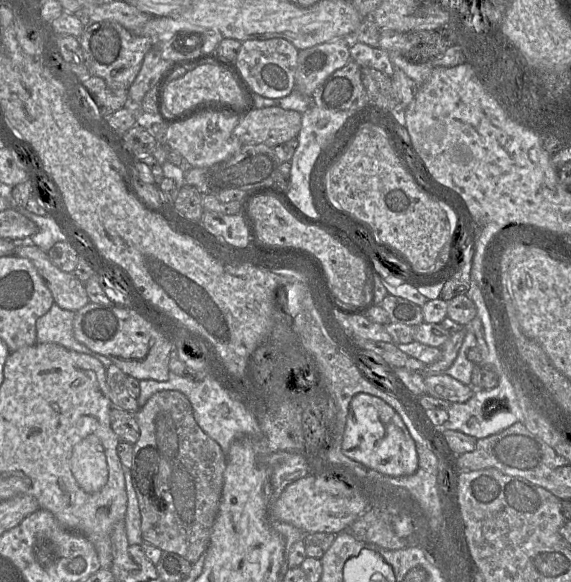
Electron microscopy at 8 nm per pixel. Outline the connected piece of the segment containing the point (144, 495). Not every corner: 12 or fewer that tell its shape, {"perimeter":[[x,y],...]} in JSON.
{"perimeter":[[178,390],[137,411],[143,541],[191,564],[226,456]]}

